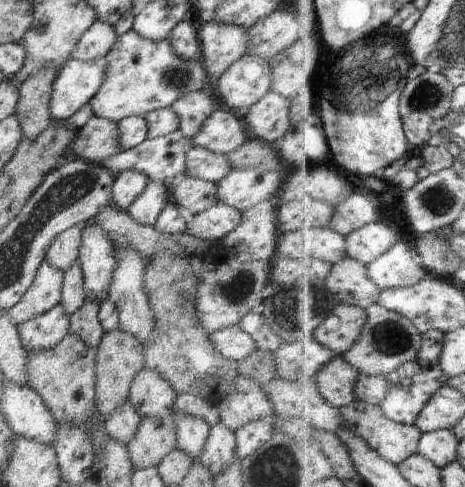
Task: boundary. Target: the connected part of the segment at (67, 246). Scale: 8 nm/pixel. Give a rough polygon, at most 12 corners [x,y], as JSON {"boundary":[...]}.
{"boundary":[[82,227],[66,229],[46,262],[65,273],[78,261]]}

